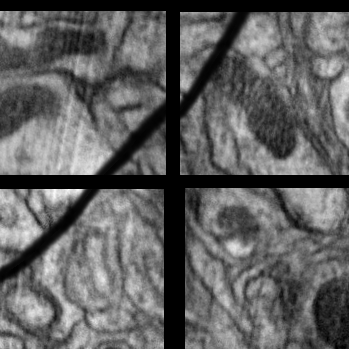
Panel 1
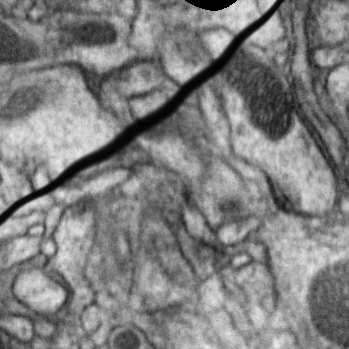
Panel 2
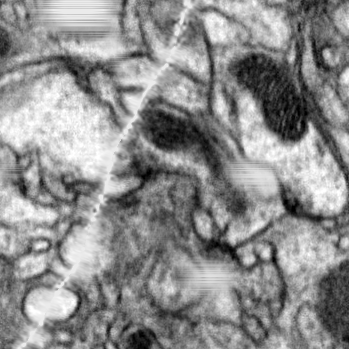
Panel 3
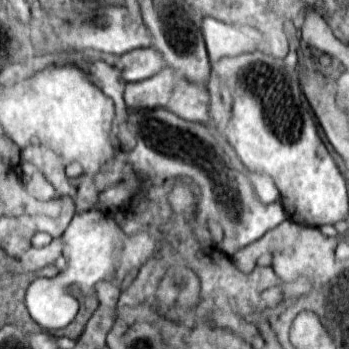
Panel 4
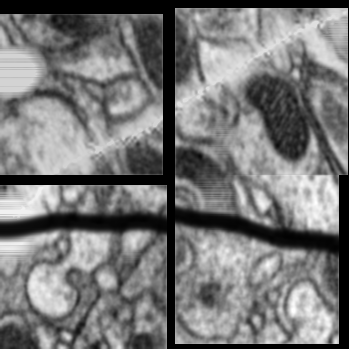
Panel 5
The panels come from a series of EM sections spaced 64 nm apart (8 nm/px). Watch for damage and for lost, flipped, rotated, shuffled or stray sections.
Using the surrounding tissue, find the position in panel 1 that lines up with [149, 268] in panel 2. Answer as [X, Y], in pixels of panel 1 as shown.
[139, 285]

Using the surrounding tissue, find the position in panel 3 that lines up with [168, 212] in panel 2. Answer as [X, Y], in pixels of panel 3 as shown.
[178, 215]

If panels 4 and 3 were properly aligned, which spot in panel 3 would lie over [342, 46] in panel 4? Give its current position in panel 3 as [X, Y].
[344, 39]

